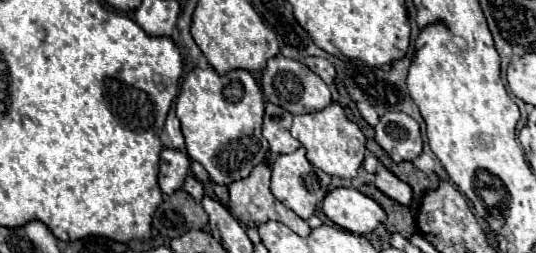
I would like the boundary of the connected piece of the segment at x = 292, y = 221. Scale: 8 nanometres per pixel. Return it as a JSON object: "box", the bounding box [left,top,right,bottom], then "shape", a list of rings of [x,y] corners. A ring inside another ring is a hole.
{"box":[228,163,312,237],"shape":[[[260,163],[258,167],[254,167],[254,171],[246,179],[230,183],[230,187],[228,187],[230,189],[230,201],[228,201],[230,213],[246,227],[250,227],[250,225],[258,227],[258,225],[266,223],[266,221],[280,221],[286,227],[290,227],[296,235],[308,237],[312,233],[310,225],[306,221],[302,221],[296,213],[292,213],[288,207],[284,207],[280,201],[276,201],[274,195],[270,193],[270,189],[268,189],[268,183],[270,183],[270,169],[268,169],[266,163]]]}

